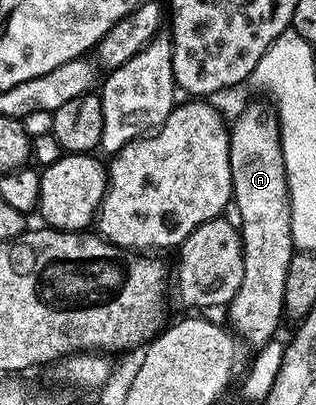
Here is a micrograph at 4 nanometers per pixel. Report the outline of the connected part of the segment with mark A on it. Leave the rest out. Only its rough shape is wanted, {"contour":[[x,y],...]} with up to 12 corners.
{"contour":[[277,115],[230,126],[244,277],[226,314],[264,346],[294,247]]}

